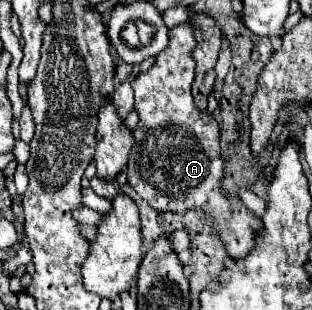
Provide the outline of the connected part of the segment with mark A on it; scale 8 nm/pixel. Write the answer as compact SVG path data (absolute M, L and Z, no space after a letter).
M190 22L174 26L168 36L168 48L156 56L154 66L132 82L140 122L134 128L136 142L130 150L128 182L138 196L158 212L182 214L186 210L200 210L226 252L232 258L246 256L250 248L254 248L254 236L262 222L238 196L230 196L222 186L224 160L220 156L220 124L214 120L214 114L194 106L190 92L196 68L190 56L196 46Z

